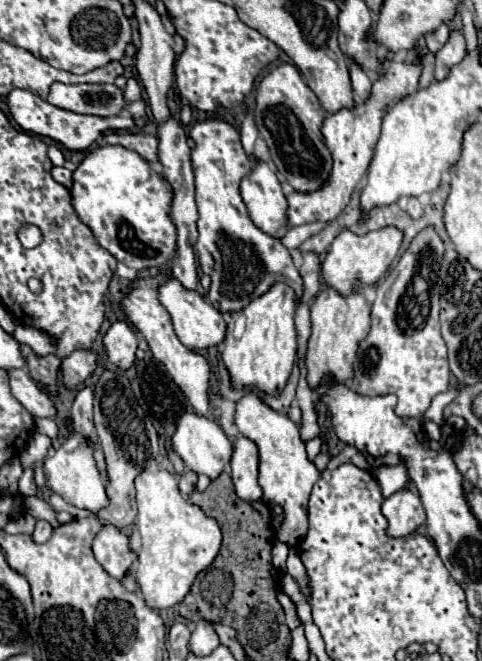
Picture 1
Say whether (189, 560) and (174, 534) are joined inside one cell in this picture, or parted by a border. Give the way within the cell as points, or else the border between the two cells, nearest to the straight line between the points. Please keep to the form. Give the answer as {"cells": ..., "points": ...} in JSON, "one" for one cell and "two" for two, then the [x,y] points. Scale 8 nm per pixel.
{"cells":"one","points":[[182,547]]}

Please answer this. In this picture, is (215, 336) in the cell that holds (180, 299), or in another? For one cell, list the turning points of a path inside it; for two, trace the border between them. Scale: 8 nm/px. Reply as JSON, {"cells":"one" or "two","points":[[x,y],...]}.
{"cells":"one","points":[[194,313],[214,333]]}

